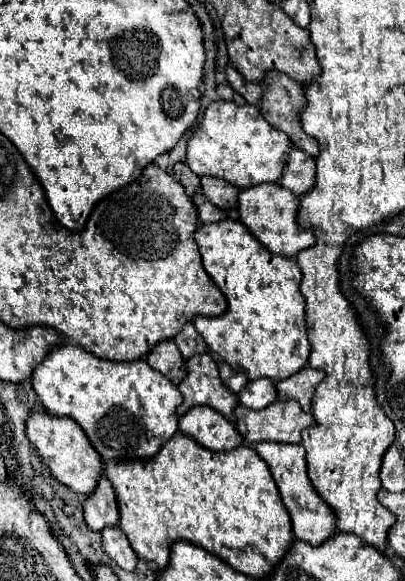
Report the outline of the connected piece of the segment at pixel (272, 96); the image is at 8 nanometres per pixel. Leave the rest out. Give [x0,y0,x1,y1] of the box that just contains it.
[259,73,319,157]

